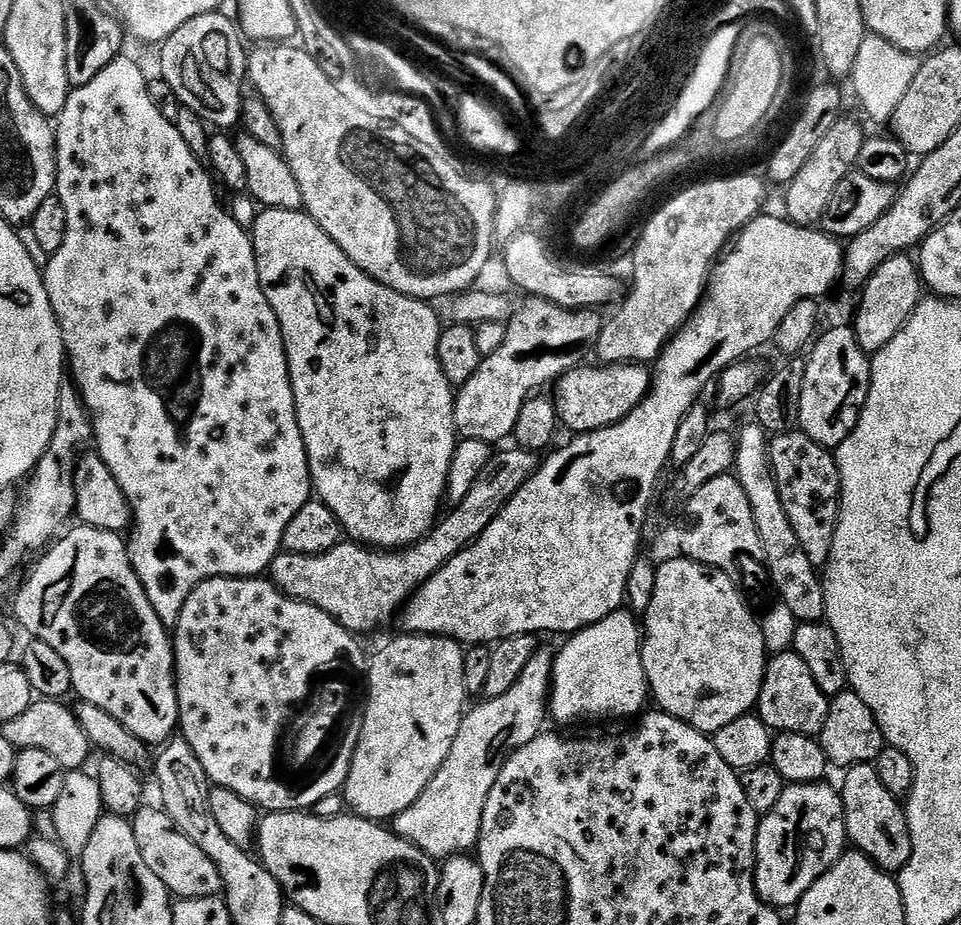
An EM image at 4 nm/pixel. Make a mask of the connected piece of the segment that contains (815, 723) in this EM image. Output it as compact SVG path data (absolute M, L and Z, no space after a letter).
M791 650L775 653L764 671L758 715L773 733L819 737L826 722L830 697L818 690L806 662Z

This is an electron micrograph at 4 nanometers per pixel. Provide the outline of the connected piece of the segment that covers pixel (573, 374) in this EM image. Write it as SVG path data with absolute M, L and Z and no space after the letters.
M606 364L586 368L579 366L570 369L556 380L554 403L560 423L572 434L597 432L625 420L634 409L648 397L652 390L653 373L642 364Z

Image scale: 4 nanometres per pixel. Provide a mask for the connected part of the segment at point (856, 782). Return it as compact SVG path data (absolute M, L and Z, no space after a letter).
M875 763L858 764L843 773L844 788L839 789L844 803L844 830L851 847L870 858L886 873L898 874L910 862L912 839L905 805L890 794L878 778Z

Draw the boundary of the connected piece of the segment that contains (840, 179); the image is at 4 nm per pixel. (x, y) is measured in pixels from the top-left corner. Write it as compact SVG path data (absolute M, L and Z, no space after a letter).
M841 118L834 126L830 126L826 138L818 142L818 150L810 154L810 162L806 162L802 170L798 170L798 178L794 178L786 185L785 192L788 193L784 196L785 210L783 211L787 219L794 224L805 226L816 226L823 221L830 202L836 197L836 192L856 168L858 154L862 150L865 139L864 128L856 120Z

